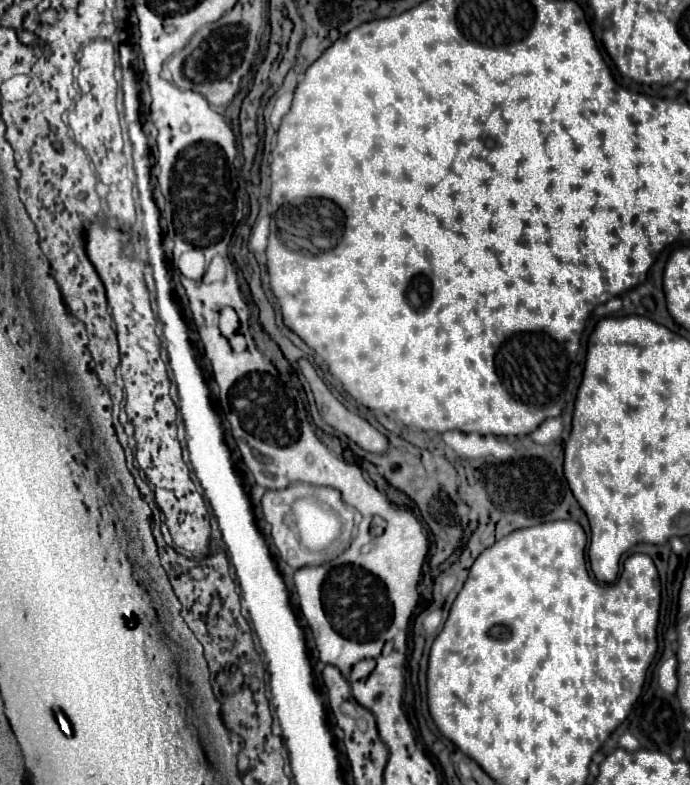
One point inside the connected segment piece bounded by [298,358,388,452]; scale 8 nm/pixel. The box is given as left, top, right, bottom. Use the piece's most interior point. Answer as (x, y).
(365, 435)

